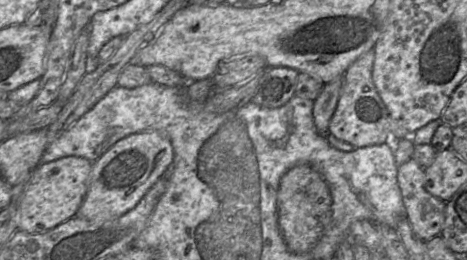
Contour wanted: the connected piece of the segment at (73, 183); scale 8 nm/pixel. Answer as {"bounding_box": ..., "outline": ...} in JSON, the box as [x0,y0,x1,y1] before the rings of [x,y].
{"bounding_box":[18,156,93,234],"outline":[[[75,156],[39,164],[31,173],[18,211],[18,230],[41,234],[73,218],[82,205],[93,162]]]}

